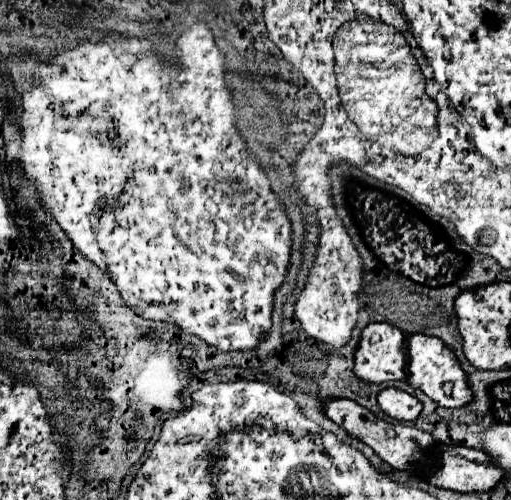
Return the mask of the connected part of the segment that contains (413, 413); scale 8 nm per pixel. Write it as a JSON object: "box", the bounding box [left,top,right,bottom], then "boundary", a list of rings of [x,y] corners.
{"box":[379,388,423,422],"boundary":[[[385,388],[379,394],[379,406],[387,416],[391,416],[395,420],[403,420],[403,422],[417,420],[419,412],[423,408],[415,396],[403,392],[403,390],[397,390],[397,388]]]}

